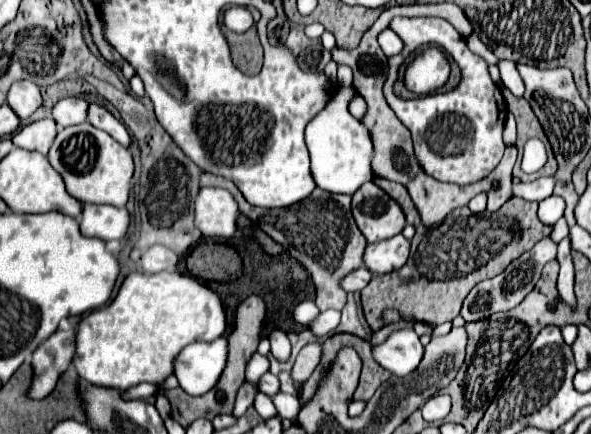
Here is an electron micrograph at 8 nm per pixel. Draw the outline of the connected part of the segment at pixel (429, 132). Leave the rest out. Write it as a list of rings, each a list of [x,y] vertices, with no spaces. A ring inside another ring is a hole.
[[[395,18],[389,28],[393,28],[403,38],[405,48],[399,56],[389,58],[385,98],[397,118],[411,130],[421,166],[441,182],[471,184],[485,178],[499,164],[505,150],[505,100],[491,80],[489,64],[481,56],[473,54],[465,38],[443,18]],[[433,44],[451,54],[451,58],[461,66],[461,82],[445,94],[429,94],[413,100],[395,96],[393,86],[403,60],[407,60],[415,50]]]

